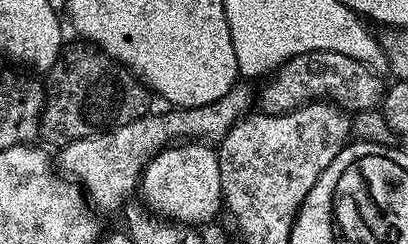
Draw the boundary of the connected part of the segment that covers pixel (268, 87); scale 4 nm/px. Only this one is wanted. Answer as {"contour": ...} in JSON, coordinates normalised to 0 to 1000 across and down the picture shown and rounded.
{"contour":[[[762,209],[718,242],[703,242],[676,279],[667,324],[632,373],[632,439],[650,471],[674,471],[689,455],[716,455],[738,434],[740,414],[804,414],[841,439],[855,463],[919,443],[934,418],[944,344],[931,344],[934,311],[868,234],[816,209]]]}

